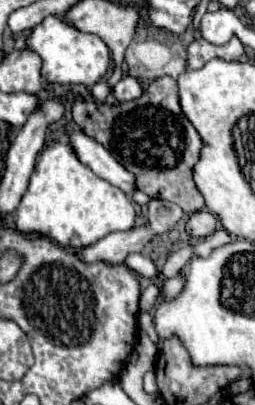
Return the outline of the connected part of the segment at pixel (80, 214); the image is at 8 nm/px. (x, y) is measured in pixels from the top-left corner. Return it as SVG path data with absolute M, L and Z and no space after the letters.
M68 142L44 148L30 176L30 186L16 210L16 228L24 234L42 234L64 248L82 250L100 238L134 228L132 200L110 182L98 178L84 166Z

